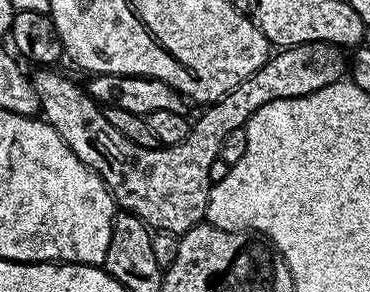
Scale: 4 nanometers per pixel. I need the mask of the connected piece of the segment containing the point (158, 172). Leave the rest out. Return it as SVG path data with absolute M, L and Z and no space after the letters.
M305 42L292 48L278 49L263 63L261 70L245 78L245 82L238 84L228 96L223 96L215 104L204 107L200 111L203 113L197 118L194 117L191 133L187 135L185 142L157 148L137 146L129 142L125 134L113 130L113 126L109 126L109 118L105 118L103 108L87 95L84 85L74 84L69 77L55 72L59 70L54 67L40 67L36 71L39 73L34 73L33 83L39 95L42 119L46 120L49 126L53 126L57 134L61 134L65 146L69 146L69 150L73 150L73 154L77 154L77 158L81 158L81 162L89 166L89 170L93 170L103 179L116 205L122 211L141 218L141 222L145 222L148 228L157 232L171 232L180 237L193 226L204 223L212 186L209 180L209 166L214 159L219 158L221 142L225 142L225 134L244 127L247 119L269 102L277 102L285 98L301 98L305 94L313 94L313 90L325 90L325 86L333 86L337 81L344 79L349 72L349 60L348 57L343 56L346 56L344 49L329 42Z

